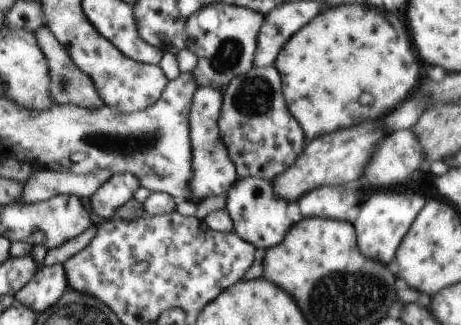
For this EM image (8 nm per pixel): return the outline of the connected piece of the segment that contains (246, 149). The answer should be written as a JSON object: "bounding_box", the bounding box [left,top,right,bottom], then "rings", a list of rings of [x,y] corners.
{"bounding_box":[218,66,307,182],"rings":[[[274,66],[253,67],[228,83],[223,91],[218,127],[238,177],[257,177],[269,182],[294,165],[307,139],[298,121],[288,111],[282,77]]]}

